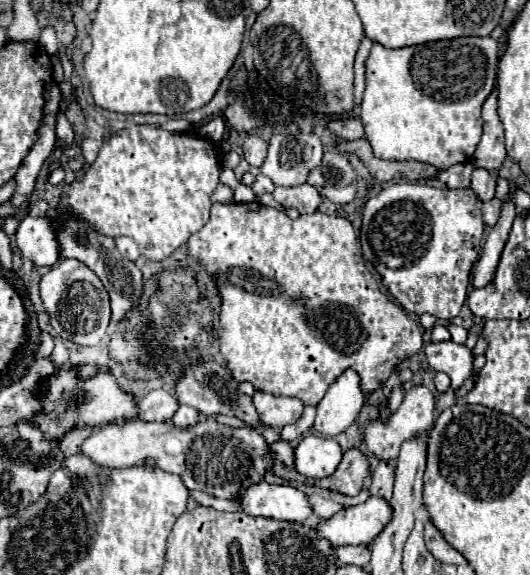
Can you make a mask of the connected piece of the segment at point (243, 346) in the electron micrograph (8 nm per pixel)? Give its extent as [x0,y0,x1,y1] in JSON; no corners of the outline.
[188,203,424,405]

